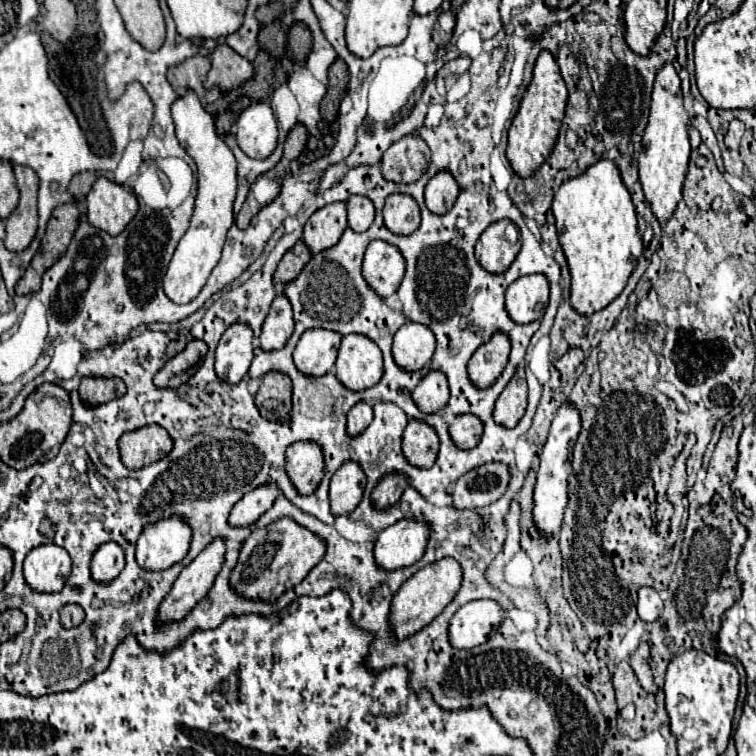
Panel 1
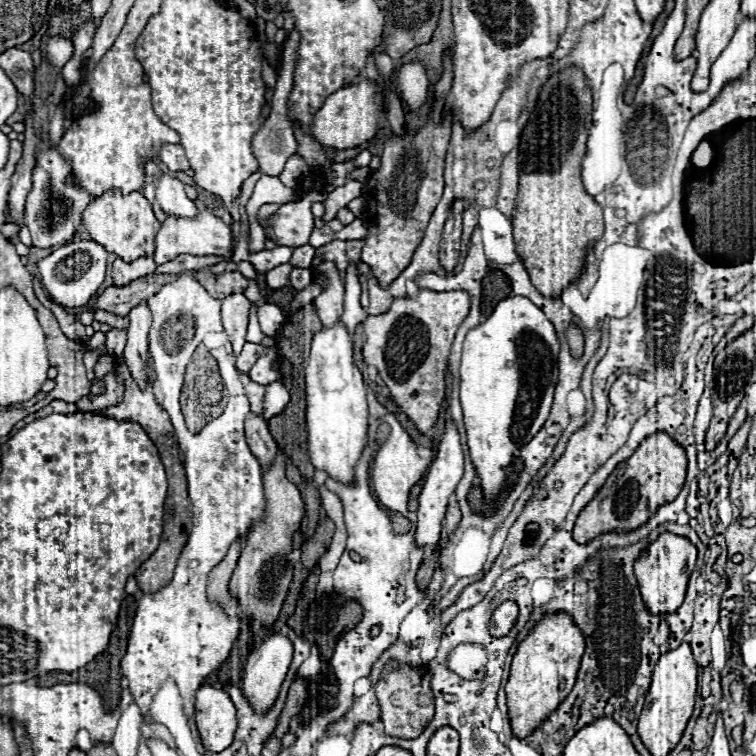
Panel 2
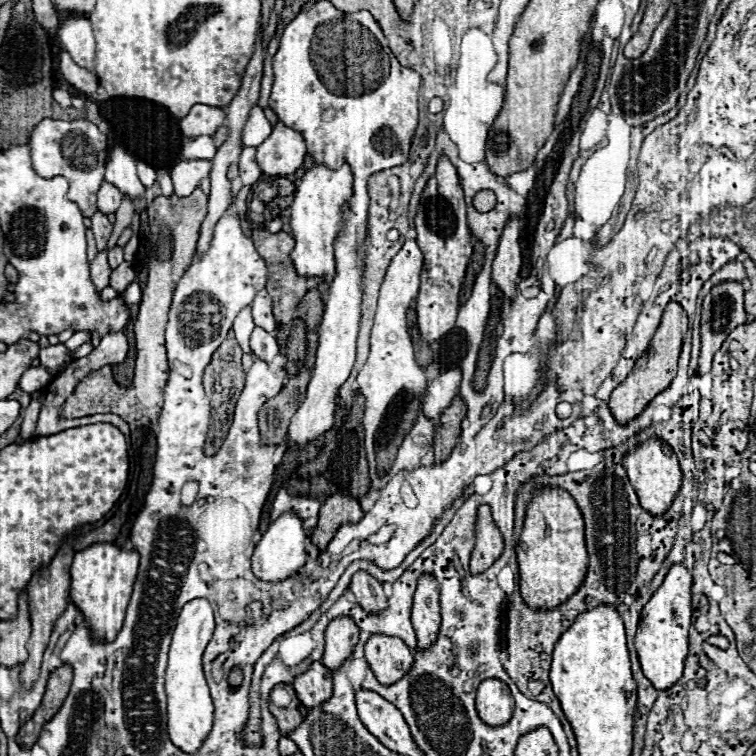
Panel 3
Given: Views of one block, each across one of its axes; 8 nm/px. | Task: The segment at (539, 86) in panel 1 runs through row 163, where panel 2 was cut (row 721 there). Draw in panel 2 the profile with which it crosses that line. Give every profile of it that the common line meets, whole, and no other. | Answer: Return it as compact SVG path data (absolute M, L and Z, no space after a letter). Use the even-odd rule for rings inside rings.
M566 612L544 616L536 628L522 640L514 654L510 678L506 684L508 718L514 738L530 736L568 696L574 686L580 658L584 654L584 638L580 628L572 622Z

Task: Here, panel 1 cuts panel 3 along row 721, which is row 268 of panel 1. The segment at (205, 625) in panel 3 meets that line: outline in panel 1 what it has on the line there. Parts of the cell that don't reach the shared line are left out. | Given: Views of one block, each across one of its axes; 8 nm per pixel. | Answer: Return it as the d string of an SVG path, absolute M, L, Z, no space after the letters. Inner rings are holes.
M186 92L172 104L172 118L180 144L198 166L198 196L190 228L178 242L176 252L168 264L164 276L164 292L172 302L188 304L204 288L212 268L218 264L226 232L234 224L232 204L236 198L236 160L232 150L216 134L212 116L202 108L194 92Z

